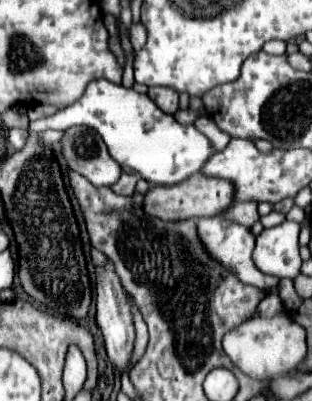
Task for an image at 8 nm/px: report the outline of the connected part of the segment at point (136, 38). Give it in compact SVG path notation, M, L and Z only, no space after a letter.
M140 23L130 27L130 43L132 43L134 51L140 51L144 47L144 43L146 43L146 29Z

